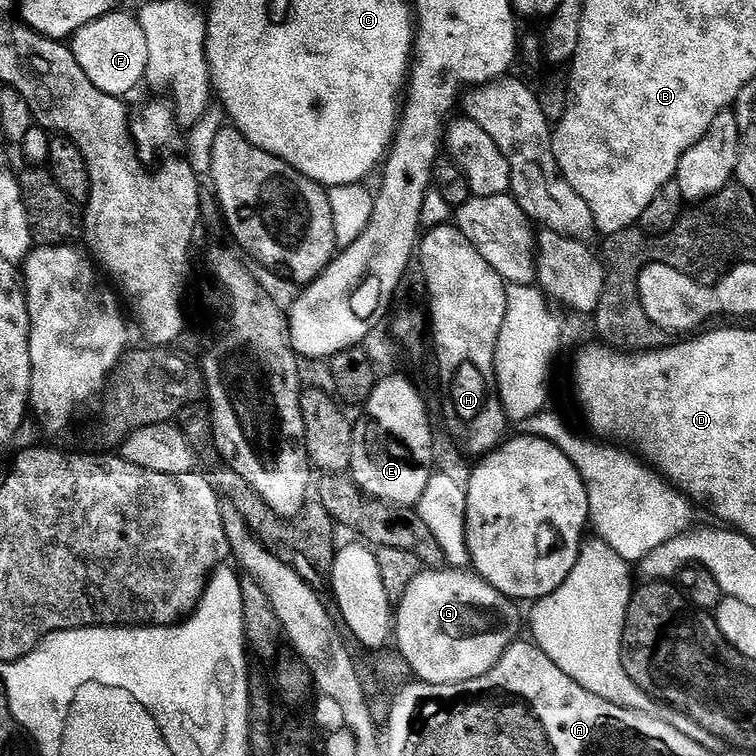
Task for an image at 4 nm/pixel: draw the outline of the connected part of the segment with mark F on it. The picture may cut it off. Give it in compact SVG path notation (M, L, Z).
M117 10L106 18L98 18L98 22L82 26L71 37L70 47L78 66L86 70L86 78L106 94L124 98L127 92L145 83L150 50L146 50L146 33L135 15L127 16L123 10Z

